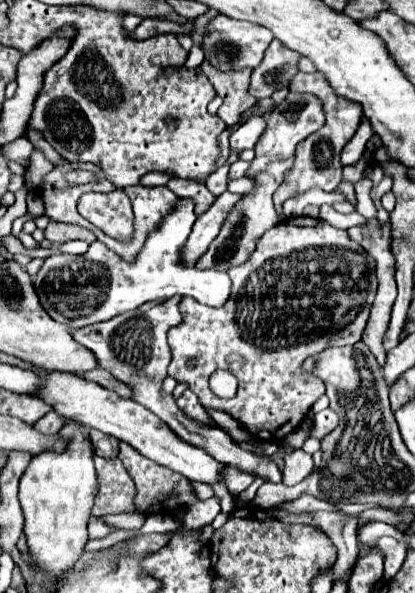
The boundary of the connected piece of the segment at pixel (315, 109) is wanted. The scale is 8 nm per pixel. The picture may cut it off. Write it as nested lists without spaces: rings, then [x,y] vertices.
[[[290,93],[282,105],[278,105],[272,115],[266,117],[268,119],[268,125],[266,125],[266,131],[262,133],[260,141],[256,143],[254,151],[256,151],[256,157],[254,161],[250,163],[250,169],[246,171],[246,177],[256,177],[260,175],[270,163],[274,161],[284,161],[284,159],[290,159],[294,155],[294,149],[296,149],[296,143],[302,141],[304,137],[308,137],[310,133],[314,133],[322,121],[324,121],[324,113],[322,113],[322,105],[316,97],[308,97],[308,95],[296,95],[296,93]]]

